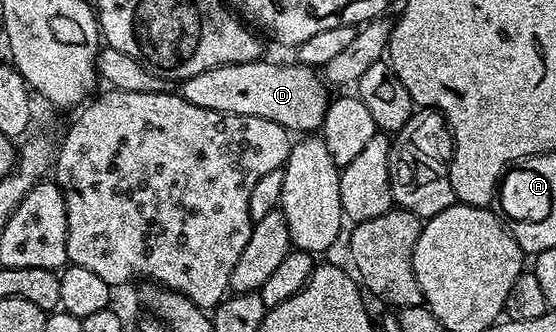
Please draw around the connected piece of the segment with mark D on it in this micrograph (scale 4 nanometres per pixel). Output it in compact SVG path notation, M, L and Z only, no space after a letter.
M290 61L284 67L281 63L225 63L222 67L207 69L195 77L184 80L180 84L179 94L191 105L199 105L199 109L215 109L224 115L254 115L263 117L267 121L275 121L290 133L313 133L320 128L325 111L329 108L331 95L325 92L327 83L314 68L302 67L296 61Z

